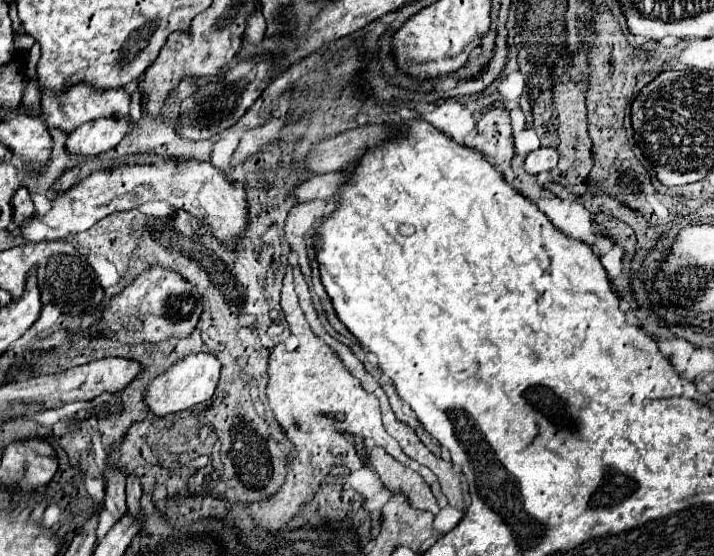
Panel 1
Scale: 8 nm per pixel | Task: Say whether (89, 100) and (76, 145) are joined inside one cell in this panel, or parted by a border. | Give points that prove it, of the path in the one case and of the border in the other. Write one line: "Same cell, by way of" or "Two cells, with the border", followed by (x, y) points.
Two cells, with the border (68, 135), (83, 124), (101, 118), (127, 119), (132, 123)

